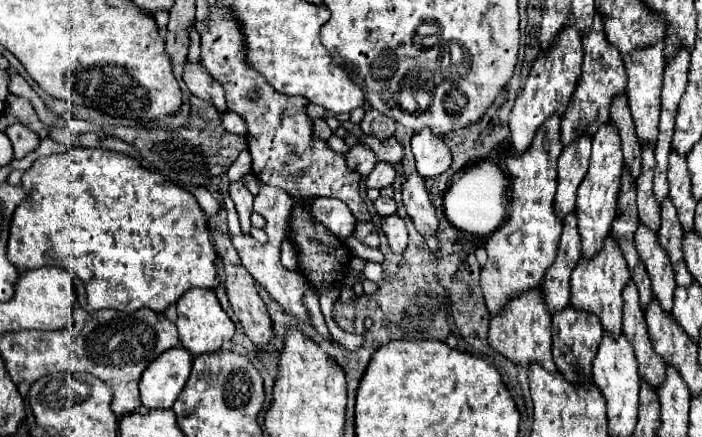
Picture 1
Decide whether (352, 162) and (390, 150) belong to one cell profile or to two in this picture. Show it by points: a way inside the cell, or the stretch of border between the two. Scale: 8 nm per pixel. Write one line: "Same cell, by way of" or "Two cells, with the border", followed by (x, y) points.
Two cells, with the border (359, 144), (362, 144), (363, 146), (367, 146), (367, 148), (370, 148), (375, 153), (375, 156), (377, 157), (378, 161)

